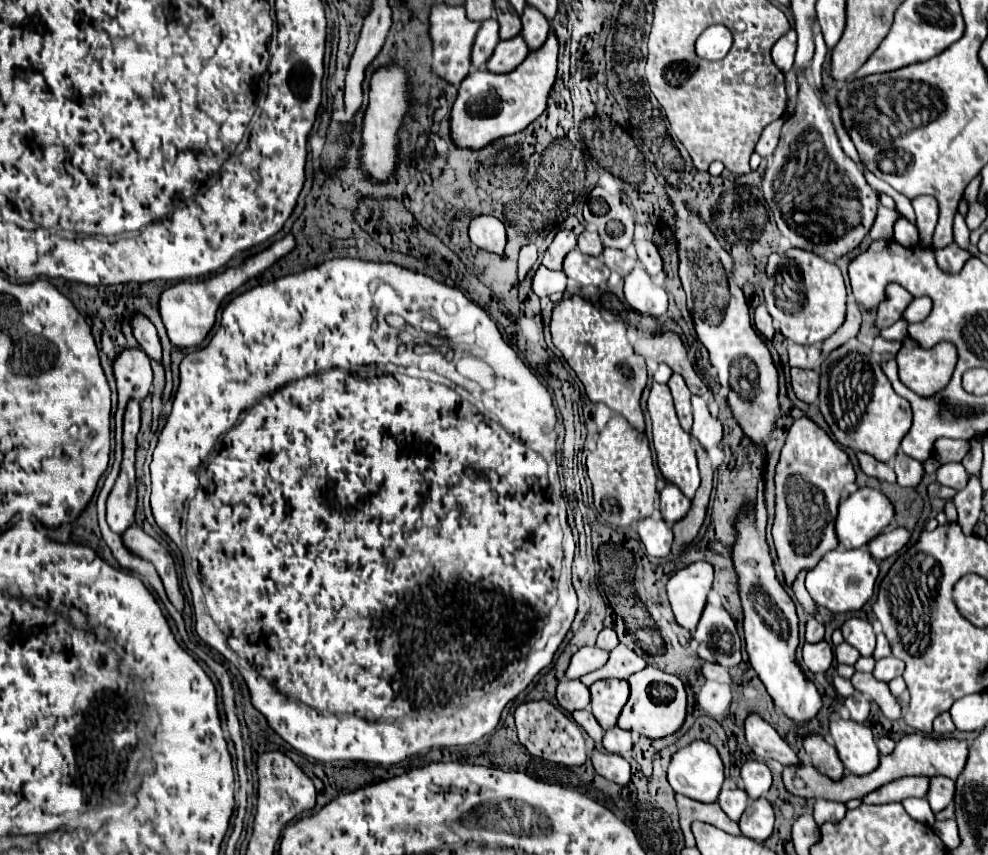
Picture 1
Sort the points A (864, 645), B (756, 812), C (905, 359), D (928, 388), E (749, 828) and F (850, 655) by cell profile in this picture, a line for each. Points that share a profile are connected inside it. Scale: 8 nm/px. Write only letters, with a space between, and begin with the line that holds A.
A
B E
C D
F

